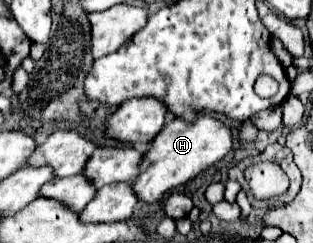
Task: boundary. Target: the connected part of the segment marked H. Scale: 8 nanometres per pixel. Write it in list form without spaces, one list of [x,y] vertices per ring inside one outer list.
[[[196,113],[194,121],[184,121],[176,117],[164,125],[158,137],[152,139],[140,165],[140,175],[132,183],[132,187],[140,201],[156,203],[164,195],[176,191],[180,185],[184,185],[186,181],[194,179],[202,171],[218,163],[230,151],[232,151],[232,131],[222,121],[206,113]]]

